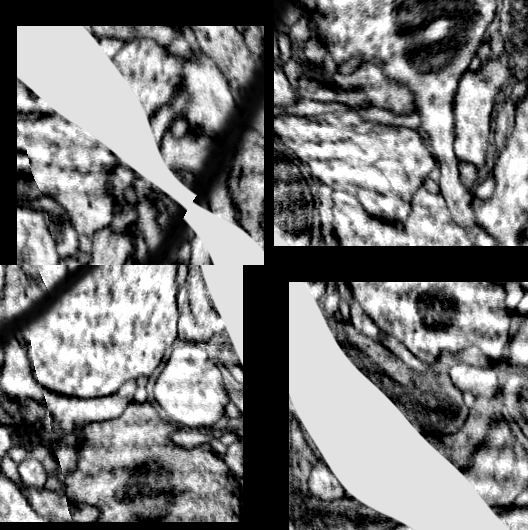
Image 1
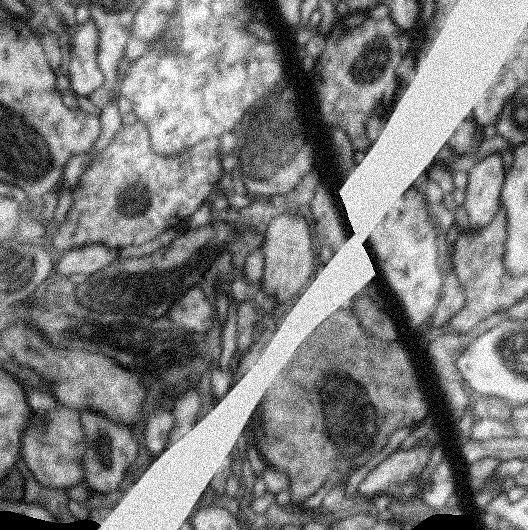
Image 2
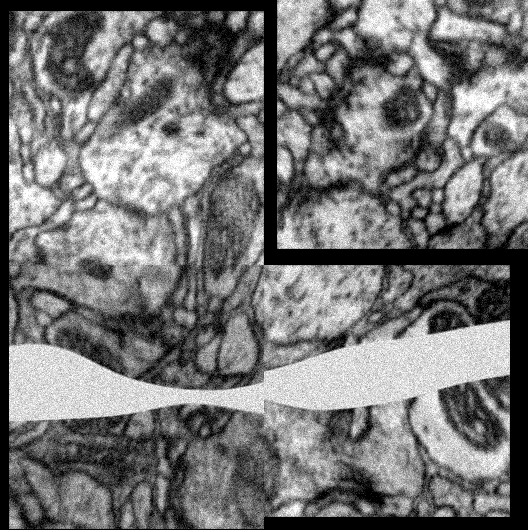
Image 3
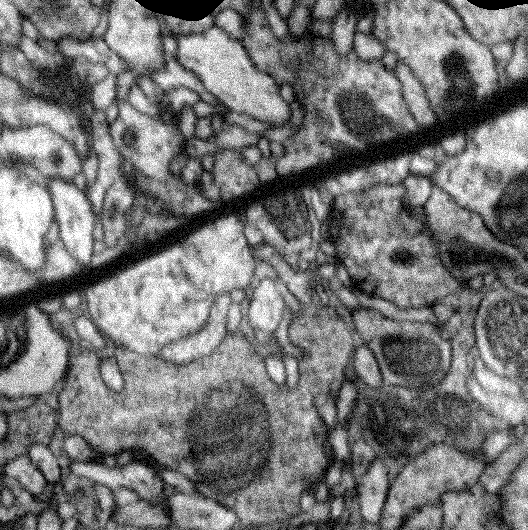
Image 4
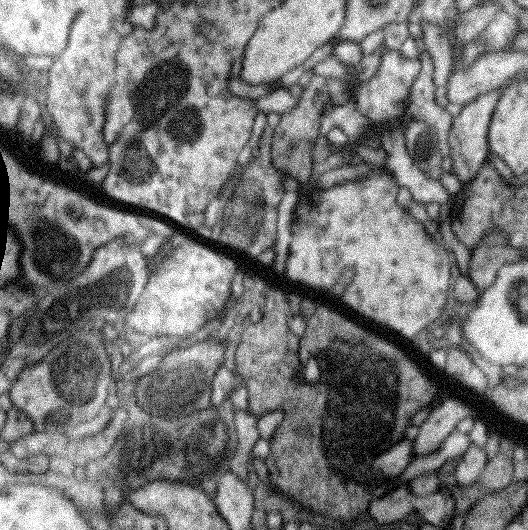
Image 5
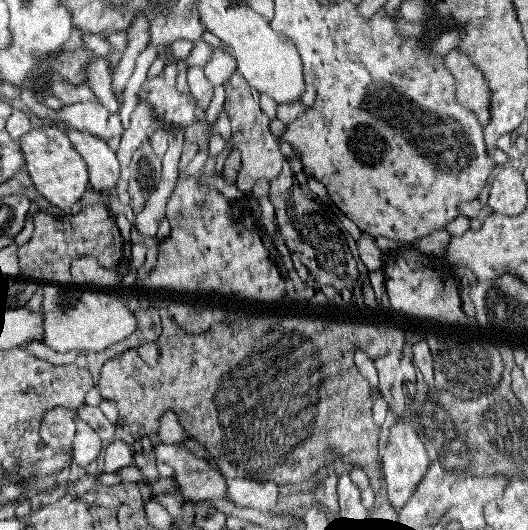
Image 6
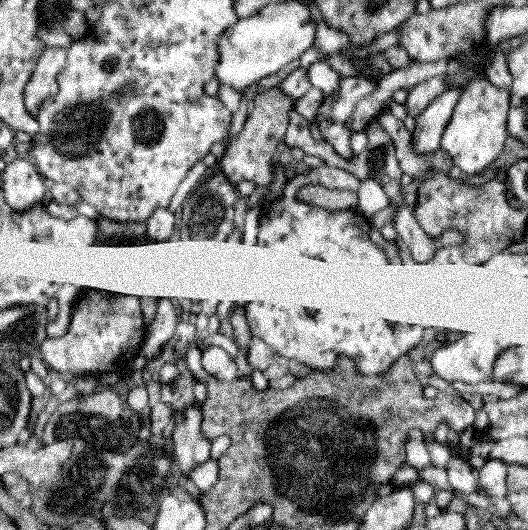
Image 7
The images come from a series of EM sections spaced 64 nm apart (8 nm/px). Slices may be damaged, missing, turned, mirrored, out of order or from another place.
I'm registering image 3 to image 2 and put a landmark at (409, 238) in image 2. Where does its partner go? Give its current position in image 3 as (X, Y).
(384, 242)

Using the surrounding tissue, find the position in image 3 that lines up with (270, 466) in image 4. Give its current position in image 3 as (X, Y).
(225, 508)

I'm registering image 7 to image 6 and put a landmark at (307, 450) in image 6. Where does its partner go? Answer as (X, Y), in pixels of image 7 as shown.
(280, 508)

